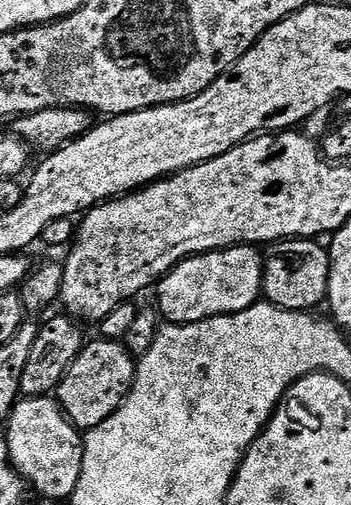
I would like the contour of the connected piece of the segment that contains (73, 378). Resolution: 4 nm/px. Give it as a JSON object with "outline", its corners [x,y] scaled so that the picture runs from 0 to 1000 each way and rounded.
{"outline":[[[282,667],[279,677],[248,675],[171,752],[160,786],[199,838],[242,855],[296,840],[342,808],[382,758],[387,711],[362,697],[345,675]]]}

